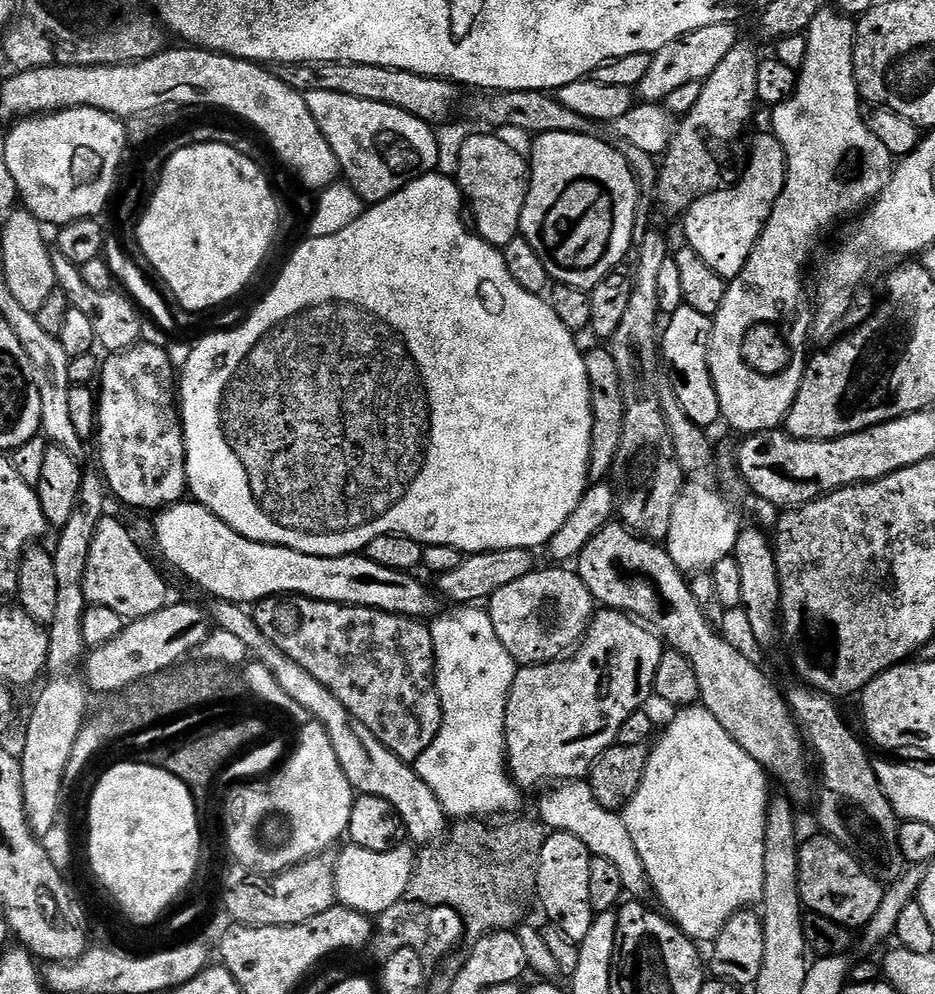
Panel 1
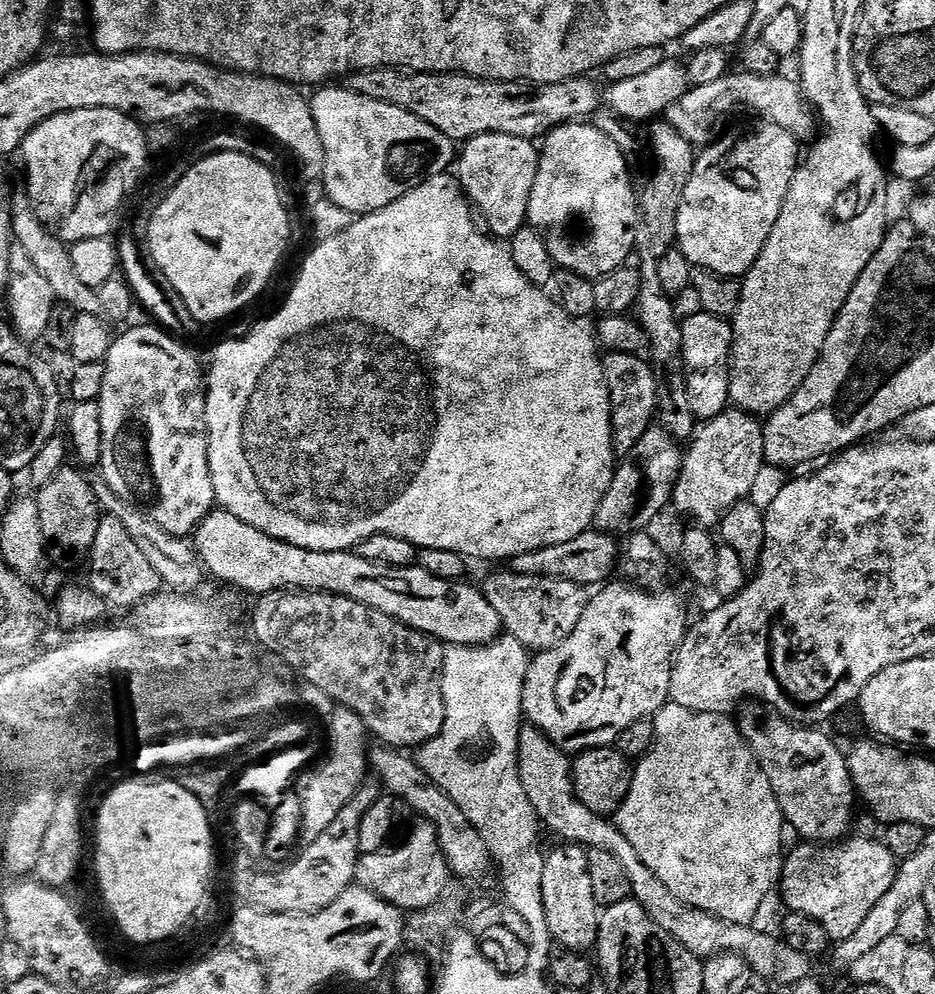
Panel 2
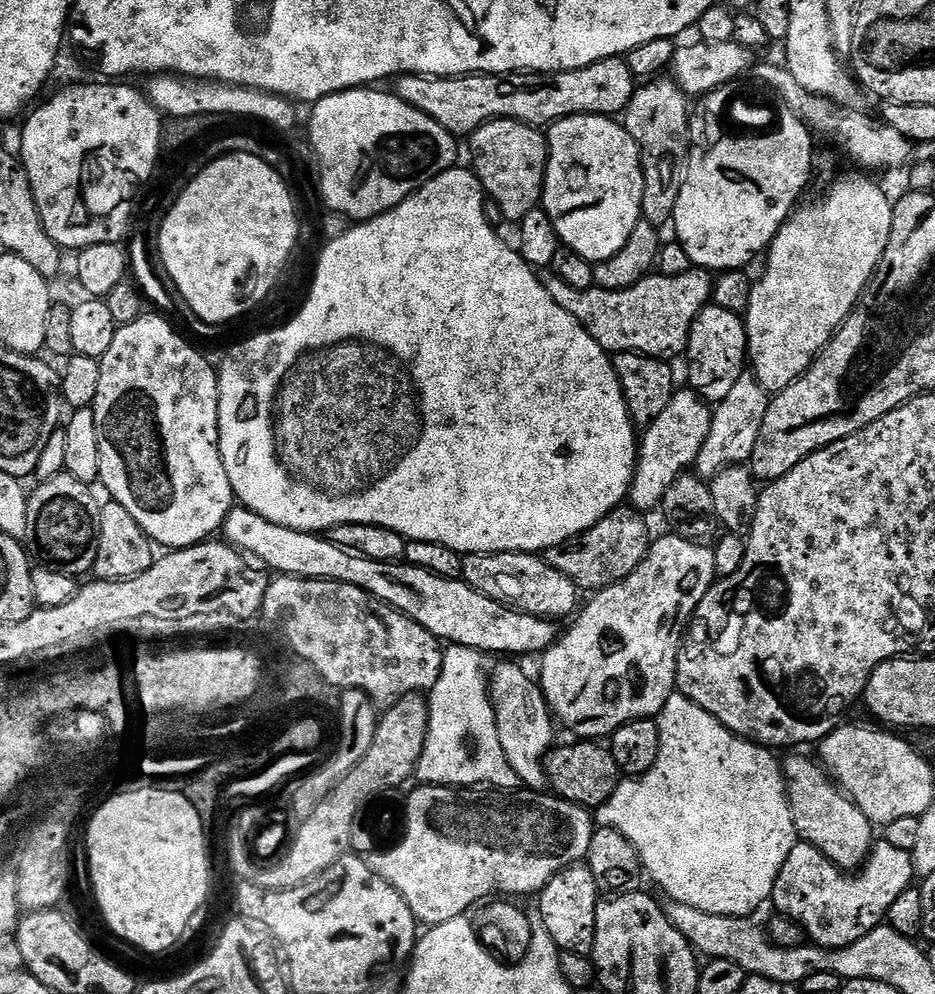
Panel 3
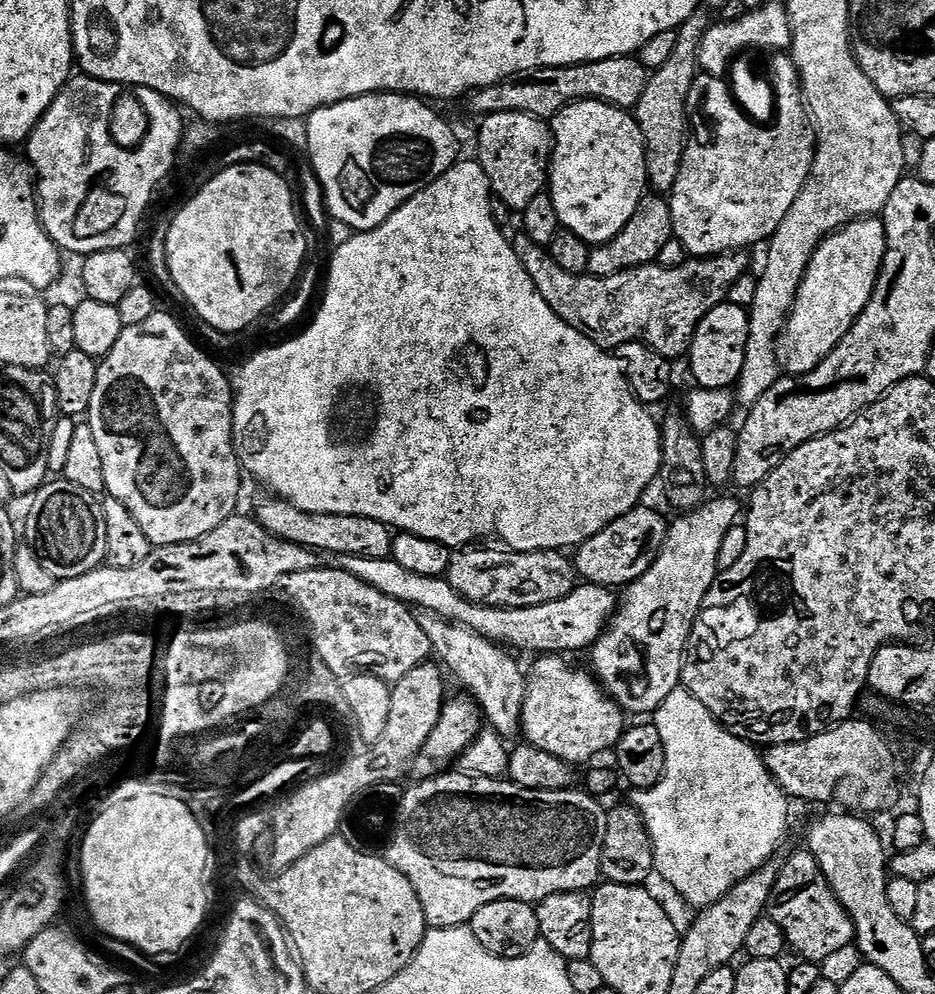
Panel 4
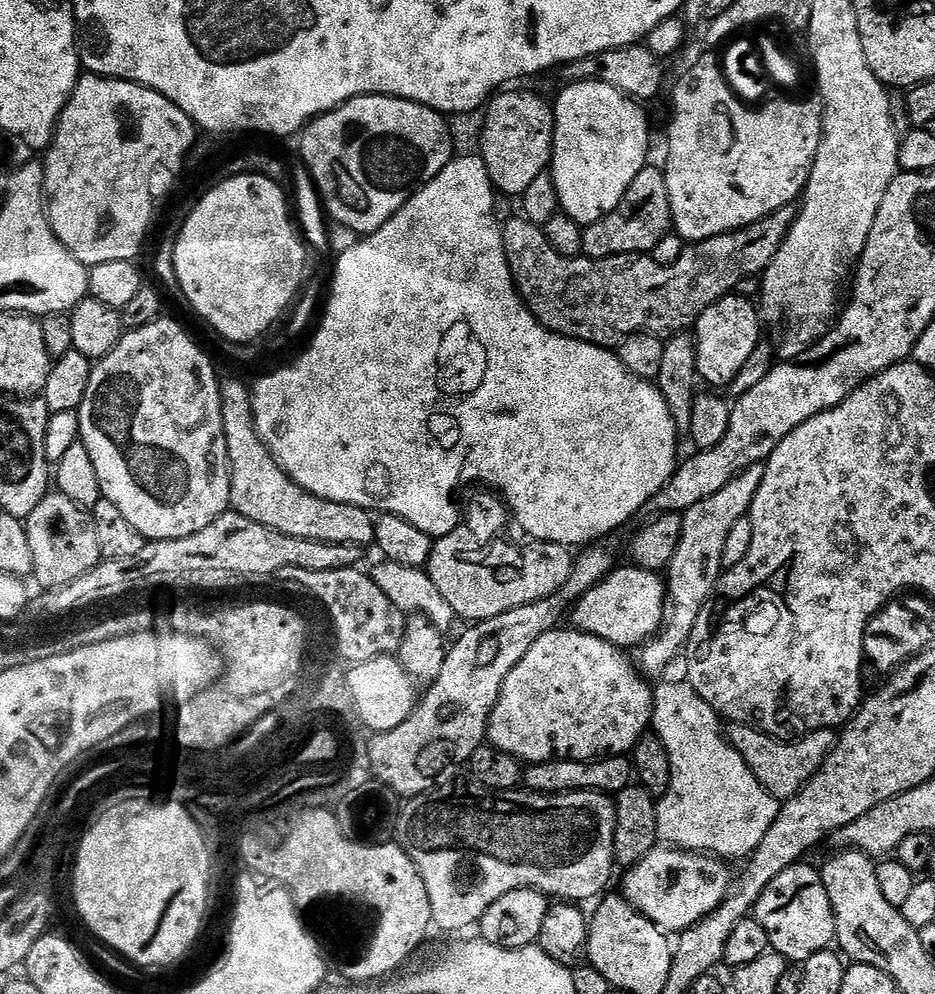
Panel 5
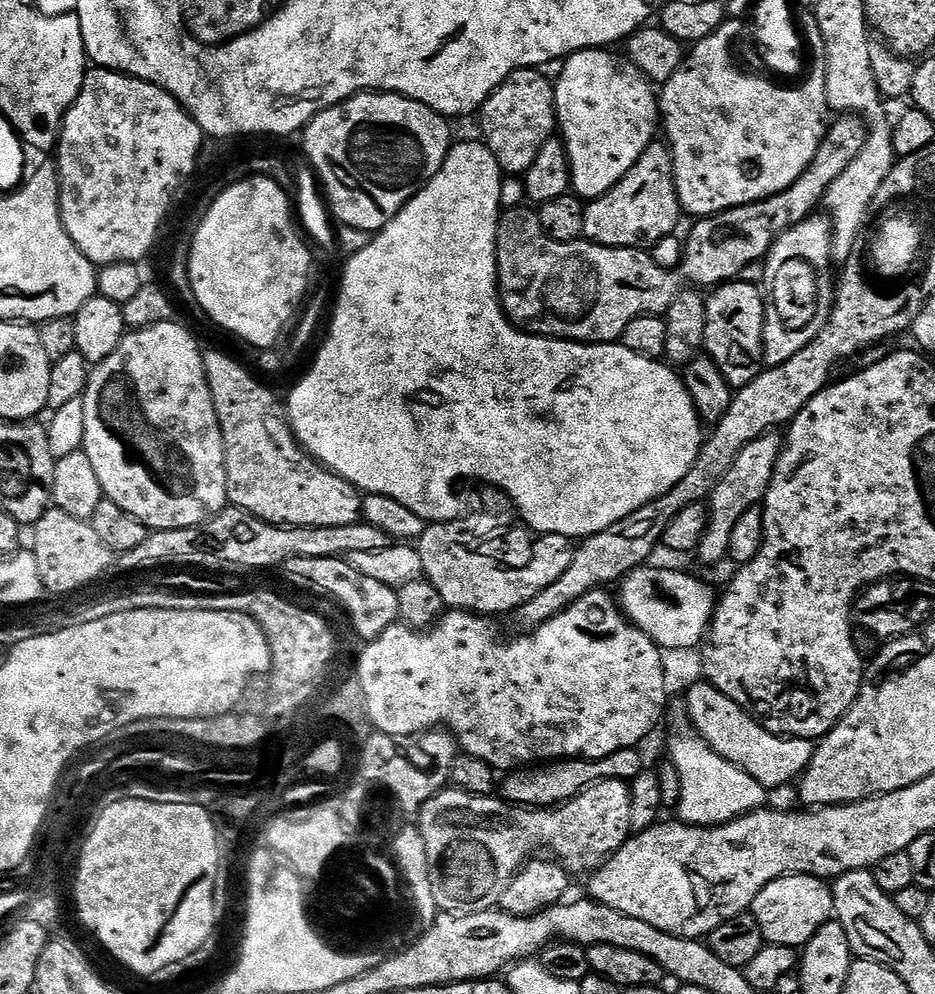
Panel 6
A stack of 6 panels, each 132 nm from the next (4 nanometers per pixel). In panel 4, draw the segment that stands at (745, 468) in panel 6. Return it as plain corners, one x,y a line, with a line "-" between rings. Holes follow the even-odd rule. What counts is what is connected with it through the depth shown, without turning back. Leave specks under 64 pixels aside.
730,497
721,500
705,499
699,507
677,515
668,525
668,534
656,561
642,574
640,580
623,589
622,599
608,621
608,627
597,638
590,649
591,671
600,681
605,692
624,709
625,713
648,712
656,709
670,698
675,688
681,687
680,675
684,669
684,657
688,650
688,640
692,637
692,623
700,613
706,594
712,589
718,575
718,550
722,548
722,538
741,519
742,504

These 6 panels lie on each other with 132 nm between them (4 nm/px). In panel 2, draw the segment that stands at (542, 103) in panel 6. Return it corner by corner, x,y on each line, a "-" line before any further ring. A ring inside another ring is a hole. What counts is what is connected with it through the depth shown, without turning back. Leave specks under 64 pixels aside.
497,132
478,134
472,140
463,141
458,152
458,168
459,164
460,187
464,189
464,195
468,197
471,207
478,213
482,224
482,219
484,219
483,227
501,241
511,240
514,234
518,234
518,230
522,230
528,224
530,190
534,190
534,178
538,178
540,148
533,141
518,138
514,134
498,134

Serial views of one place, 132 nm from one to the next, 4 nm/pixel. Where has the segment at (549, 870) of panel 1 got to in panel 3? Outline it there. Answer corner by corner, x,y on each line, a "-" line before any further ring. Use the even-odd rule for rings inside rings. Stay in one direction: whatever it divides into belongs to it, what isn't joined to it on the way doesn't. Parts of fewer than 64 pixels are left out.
583,863
573,864
572,867
554,874
554,878
550,878
550,882
538,893
539,923
550,934
560,952
592,955
596,937
596,911
601,899
602,893
596,885
594,874

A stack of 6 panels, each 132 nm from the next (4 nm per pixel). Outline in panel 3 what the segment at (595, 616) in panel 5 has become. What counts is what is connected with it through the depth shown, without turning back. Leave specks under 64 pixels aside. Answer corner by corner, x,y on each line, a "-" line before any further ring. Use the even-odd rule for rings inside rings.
243,506
233,507
232,513
225,518
222,536
233,548
255,558
265,569
273,568
273,573
285,576
301,576
307,580
337,580
358,586
362,590
374,594
374,598
386,602
392,608
397,608
398,611
406,614
414,622
421,624
426,630
430,630
430,634
434,634
436,639
441,642
461,644
481,654
509,652
512,655
509,657
520,658
516,656
532,656
535,652
543,654
558,639
557,625
548,617
531,616
525,612
518,612
506,604
491,600
488,596
482,595
478,590
465,584
463,579
447,580
421,568
415,568
413,564
407,562
387,564
377,560
368,560
365,556
358,556
354,552
347,552
346,549
339,548
337,544
333,544
323,535
299,532
298,530
290,530
286,526
278,526

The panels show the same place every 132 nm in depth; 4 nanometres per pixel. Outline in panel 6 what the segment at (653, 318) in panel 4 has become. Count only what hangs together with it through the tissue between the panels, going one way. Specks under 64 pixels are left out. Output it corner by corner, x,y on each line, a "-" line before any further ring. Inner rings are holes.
855,114
841,115
831,121
822,146
818,146
818,154
814,154
814,162
810,162
808,169
784,192
741,208
719,212
716,216
697,219
692,233
686,236
682,261
682,273
692,283
689,285
712,290
739,278
742,266
761,263
778,237
807,220
823,205
830,186
834,186
846,166
862,154
867,141
868,124
-
528,206
507,209
501,215
496,235
496,265
500,304
515,328
529,332
531,336
575,340
577,344
617,343
634,318
663,316
682,290
681,273
658,266
647,251
639,248
603,248
583,238
569,244
550,238
546,230
542,230
539,215

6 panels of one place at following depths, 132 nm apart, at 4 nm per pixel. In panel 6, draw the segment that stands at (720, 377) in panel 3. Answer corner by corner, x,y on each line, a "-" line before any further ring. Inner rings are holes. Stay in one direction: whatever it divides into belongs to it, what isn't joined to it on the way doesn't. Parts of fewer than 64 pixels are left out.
729,282
719,285
707,297
704,348
733,389
745,388
762,371
765,311
765,297
755,284

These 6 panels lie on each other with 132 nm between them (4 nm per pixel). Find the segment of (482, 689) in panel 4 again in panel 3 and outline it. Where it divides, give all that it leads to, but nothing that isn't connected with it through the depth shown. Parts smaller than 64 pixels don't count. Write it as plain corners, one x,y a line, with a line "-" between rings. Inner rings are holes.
508,662
512,664
504,664
500,669
495,673
494,671
490,676
490,695
492,697
492,704
496,708
496,725
498,726
498,736
500,741
502,742
502,750
506,754
506,758
510,762
510,766
514,770
514,774
518,774
518,778
520,779
521,785
525,789
531,790
533,792
543,792
545,791
546,785
548,784
548,773
546,771
546,761
549,759
550,753
553,751
554,743
552,744
552,739
555,738
556,732
552,729
552,724
554,725
554,717
552,714
551,708
549,708
548,703
546,702
546,698
544,697
544,692
540,689
539,683
535,679
532,680
527,676
526,673
523,672
522,669
519,668
519,663
516,662

